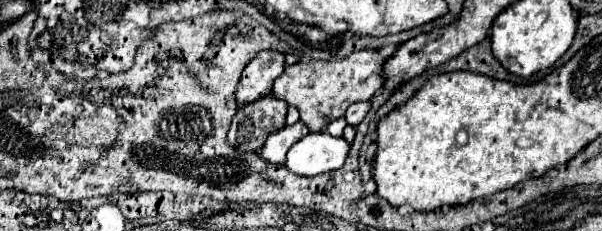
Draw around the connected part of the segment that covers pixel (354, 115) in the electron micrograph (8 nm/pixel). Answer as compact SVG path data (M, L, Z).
M360 101L360 103L350 105L348 111L346 111L346 121L348 121L350 125L358 125L358 123L362 123L364 117L366 117L366 113L370 111L370 107L372 107L370 101Z

